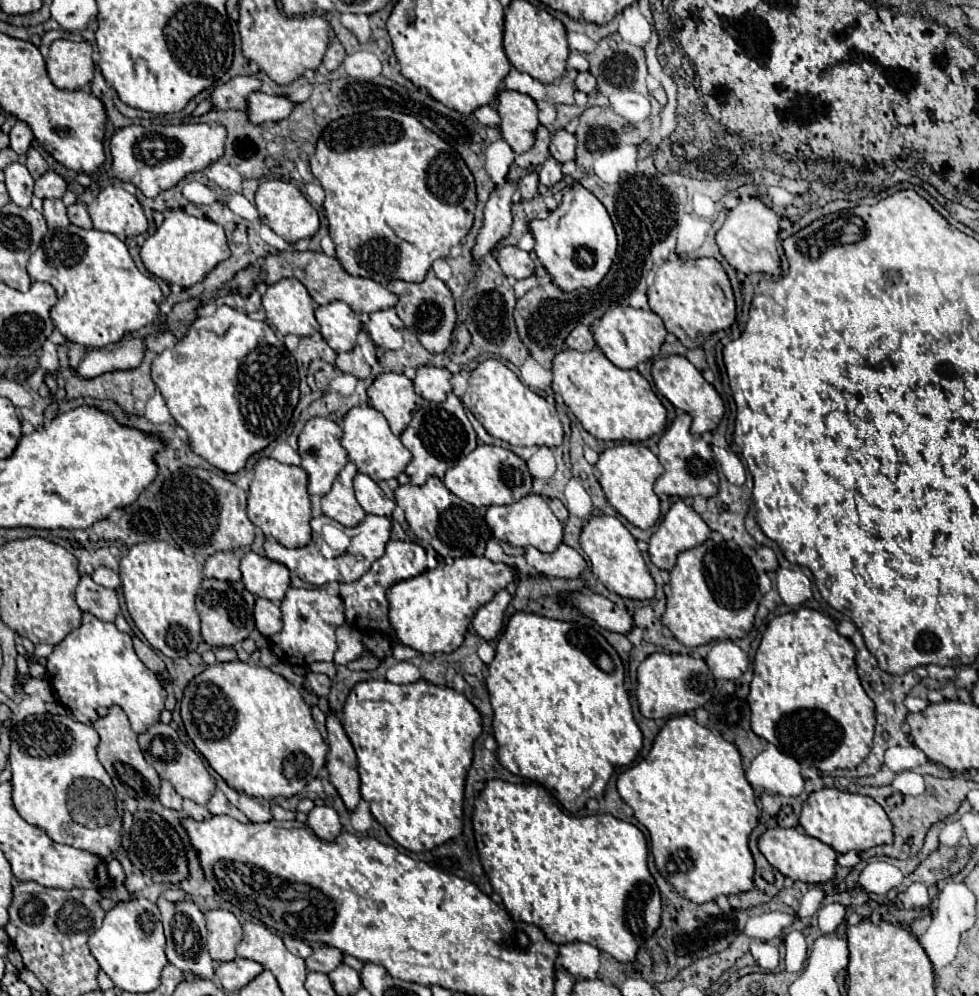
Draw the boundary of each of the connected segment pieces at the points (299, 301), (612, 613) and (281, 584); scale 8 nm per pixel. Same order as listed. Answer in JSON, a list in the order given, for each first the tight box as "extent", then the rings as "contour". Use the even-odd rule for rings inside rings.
[{"extent":[262,279,320,337],"contour":[[[280,279],[270,285],[262,297],[262,307],[282,335],[310,337],[320,329],[314,317],[314,301],[298,279]]]},{"extent":[572,593,632,633],"contour":[[[578,593],[572,597],[572,603],[590,619],[594,619],[600,627],[614,631],[614,633],[630,633],[632,629],[632,617],[626,609],[618,607],[610,599],[598,595],[598,593]]]},{"extent":[240,551,290,601],"contour":[[[252,551],[242,557],[240,571],[244,587],[256,597],[282,601],[286,589],[290,587],[290,571],[286,565],[270,561]]]}]

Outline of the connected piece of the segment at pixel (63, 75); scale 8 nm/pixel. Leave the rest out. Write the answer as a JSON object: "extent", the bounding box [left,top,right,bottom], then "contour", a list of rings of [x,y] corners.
{"extent":[46,41,94,89],"contour":[[[54,41],[46,59],[48,75],[58,89],[82,89],[92,81],[94,61],[88,41]]]}

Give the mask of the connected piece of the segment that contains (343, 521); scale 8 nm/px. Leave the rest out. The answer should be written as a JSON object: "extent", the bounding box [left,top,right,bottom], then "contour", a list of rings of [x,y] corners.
{"extent":[320,461,366,527],"contour":[[[348,461],[348,465],[340,471],[338,479],[334,481],[330,493],[320,499],[322,513],[326,517],[338,521],[344,527],[356,527],[366,517],[364,509],[360,507],[360,503],[354,497],[352,481],[354,481],[356,473],[358,473],[356,465],[352,461]]]}

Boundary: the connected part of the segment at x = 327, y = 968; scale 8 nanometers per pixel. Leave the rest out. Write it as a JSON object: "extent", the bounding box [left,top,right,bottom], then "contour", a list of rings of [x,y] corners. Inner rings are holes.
{"extent":[306,945,344,973],"contour":[[[322,945],[314,951],[312,957],[306,959],[306,967],[310,971],[320,971],[320,973],[330,973],[334,971],[340,963],[342,963],[342,957],[344,953],[336,947],[328,947],[328,945]]]}

